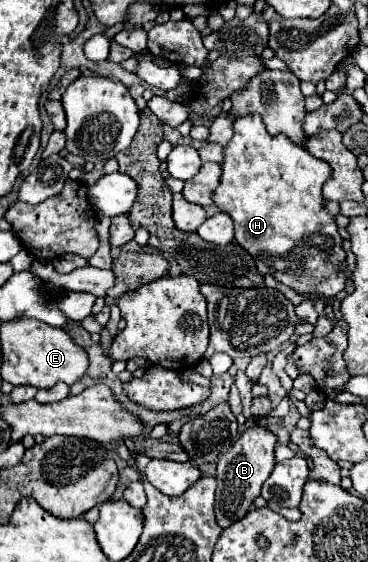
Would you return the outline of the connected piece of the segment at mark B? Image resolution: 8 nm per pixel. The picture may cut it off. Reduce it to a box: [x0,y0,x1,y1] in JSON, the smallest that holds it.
[215,425,277,529]

